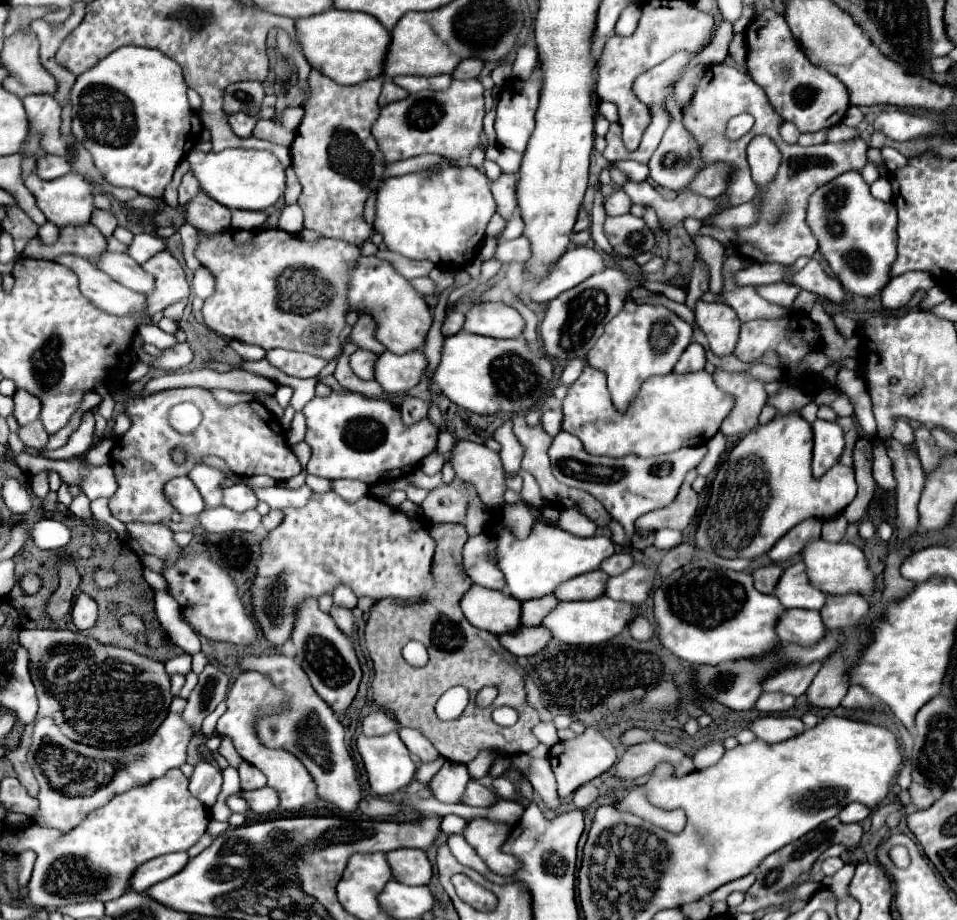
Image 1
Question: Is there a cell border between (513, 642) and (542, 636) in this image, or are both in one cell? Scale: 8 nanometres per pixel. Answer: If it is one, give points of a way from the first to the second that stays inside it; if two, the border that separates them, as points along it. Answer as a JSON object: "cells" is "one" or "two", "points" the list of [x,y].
{"cells":"one","points":[[527,637]]}

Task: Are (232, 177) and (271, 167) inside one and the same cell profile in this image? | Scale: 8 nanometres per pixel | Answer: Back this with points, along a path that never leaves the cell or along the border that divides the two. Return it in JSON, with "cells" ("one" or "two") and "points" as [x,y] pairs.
{"cells":"one","points":[[251,170]]}

